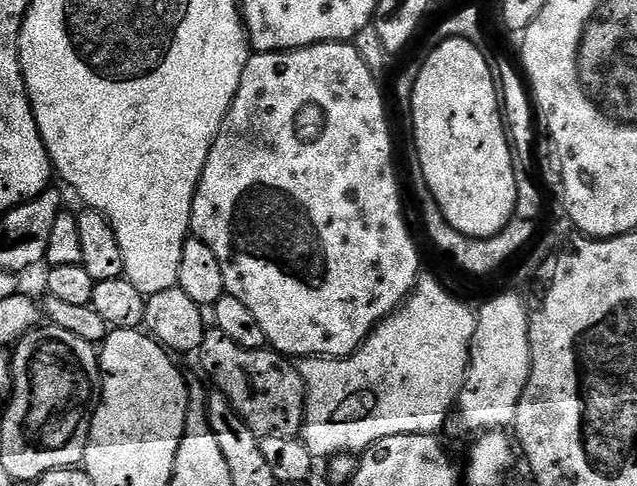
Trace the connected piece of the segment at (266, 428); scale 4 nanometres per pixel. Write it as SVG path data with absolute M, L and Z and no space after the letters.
M213 328L207 329L200 357L204 365L218 366L217 389L259 439L273 434L294 436L301 431L302 417L306 414L306 386L293 361L270 348L240 348L224 332Z

